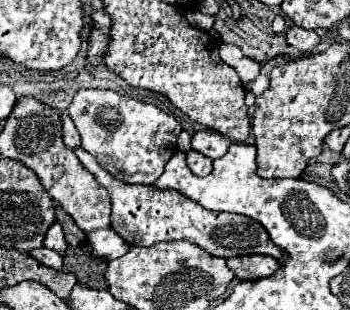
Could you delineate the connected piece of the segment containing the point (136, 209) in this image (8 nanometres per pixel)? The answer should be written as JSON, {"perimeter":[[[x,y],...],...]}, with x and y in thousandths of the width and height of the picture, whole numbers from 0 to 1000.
{"perimeter":[[[211,481],[217,506],[229,526],[274,571],[280,590],[291,590],[314,635],[320,635],[320,694],[314,694],[314,732],[371,790],[406,790],[429,797],[457,777],[543,777],[589,803],[594,816],[617,829],[674,829],[674,823],[720,823],[720,816],[749,816],[749,823],[777,823],[789,835],[806,835],[806,810],[771,777],[760,739],[731,719],[726,706],[709,706],[697,694],[674,687],[623,687],[623,681],[594,681],[560,648],[526,635],[509,616],[451,616],[434,610],[429,597],[366,597],[320,571],[303,545],[280,532],[280,519],[240,481]]]}

